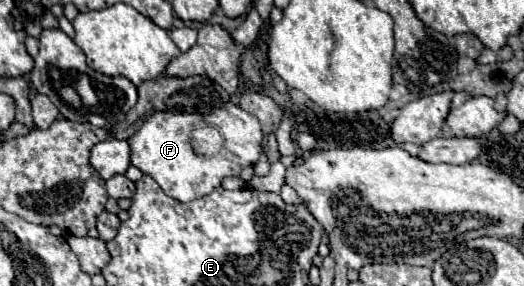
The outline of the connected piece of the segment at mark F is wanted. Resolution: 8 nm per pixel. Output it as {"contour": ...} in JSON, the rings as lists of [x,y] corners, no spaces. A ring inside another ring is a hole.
{"contour":[[[226,102],[226,106],[220,106],[210,114],[154,112],[128,142],[132,148],[132,164],[136,168],[152,176],[168,196],[180,202],[192,202],[200,196],[210,194],[222,184],[224,178],[238,176],[242,168],[256,164],[262,154],[262,138],[264,134],[260,130],[260,122],[236,104]],[[202,124],[214,124],[220,128],[226,144],[224,152],[220,152],[218,156],[204,158],[192,152],[190,132]]]}

